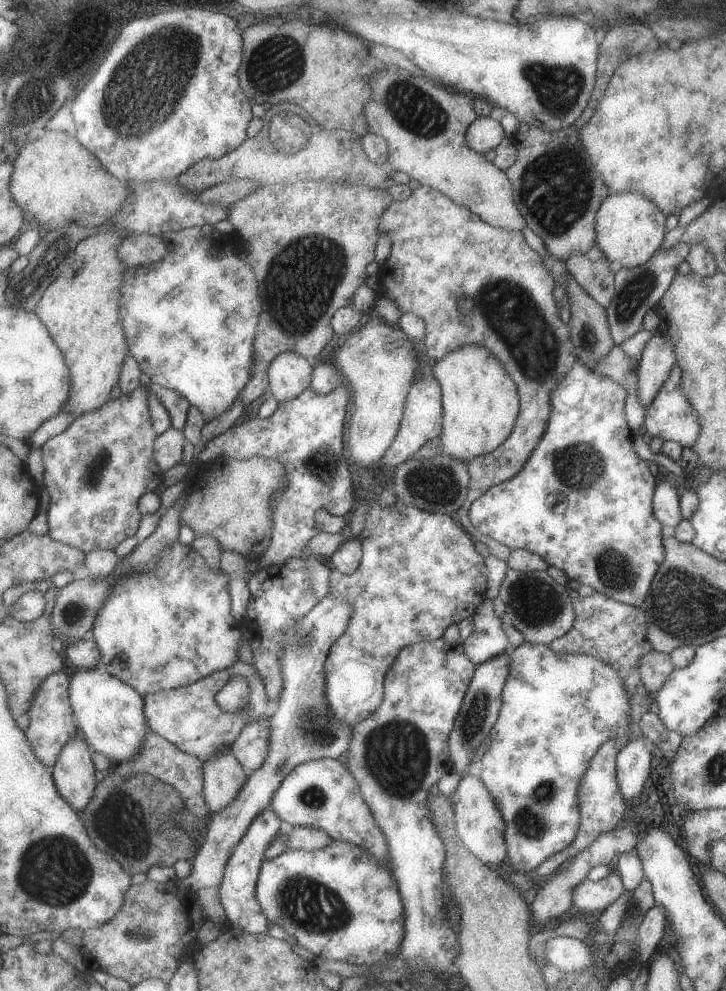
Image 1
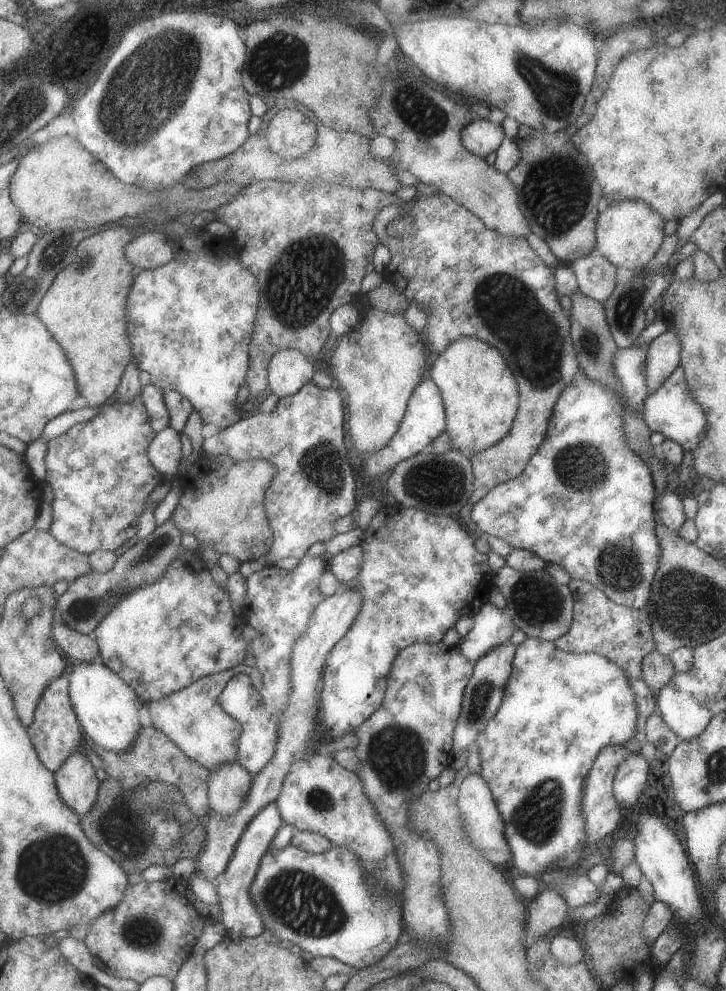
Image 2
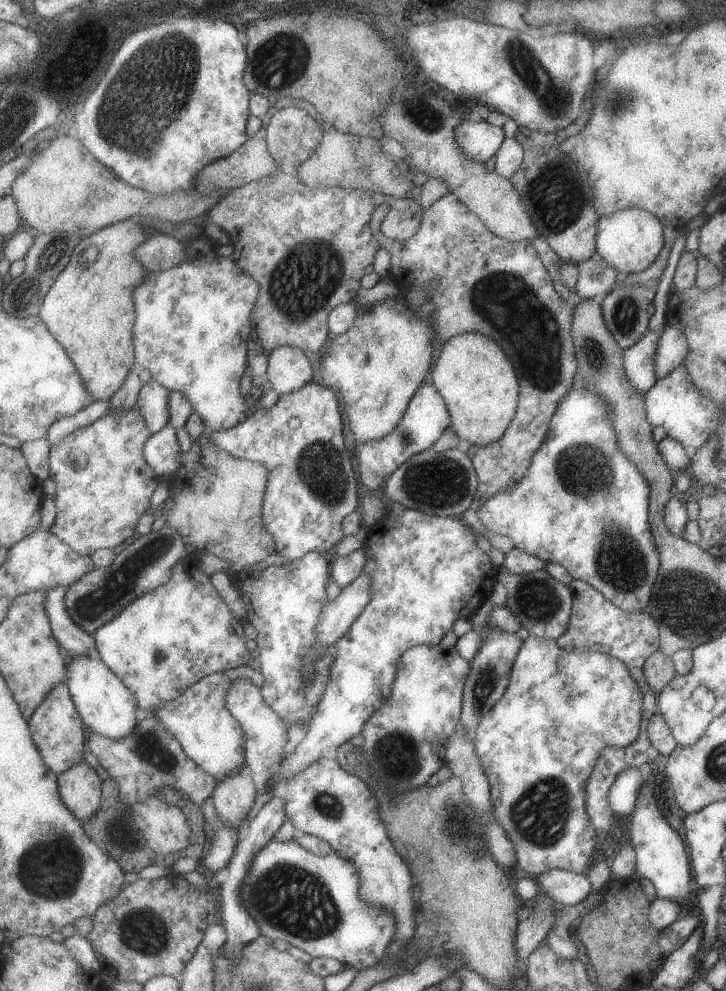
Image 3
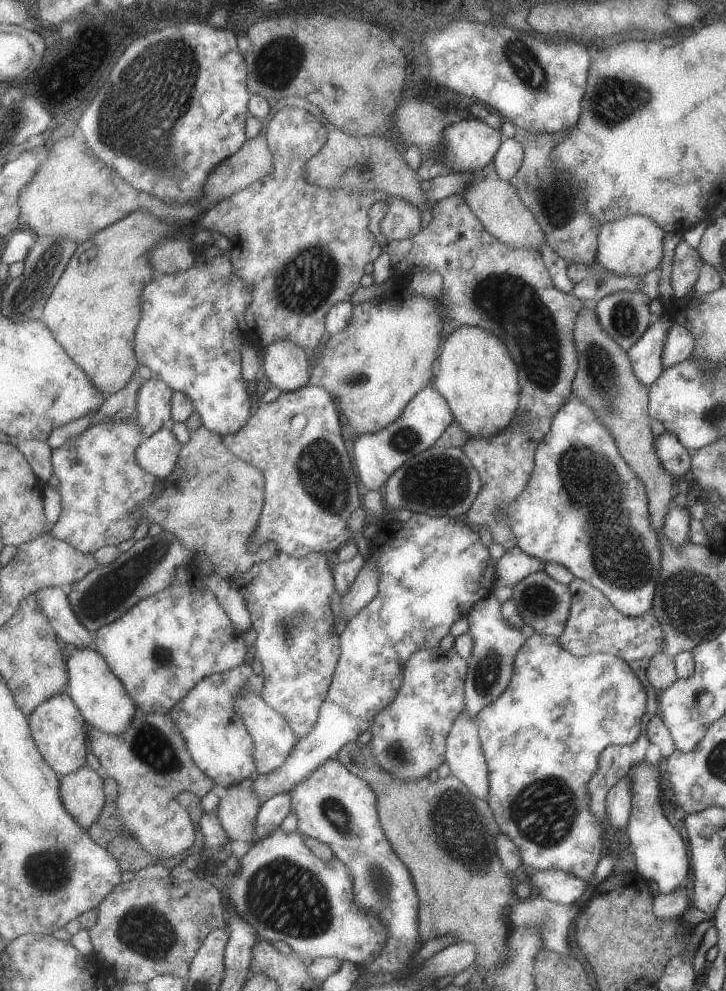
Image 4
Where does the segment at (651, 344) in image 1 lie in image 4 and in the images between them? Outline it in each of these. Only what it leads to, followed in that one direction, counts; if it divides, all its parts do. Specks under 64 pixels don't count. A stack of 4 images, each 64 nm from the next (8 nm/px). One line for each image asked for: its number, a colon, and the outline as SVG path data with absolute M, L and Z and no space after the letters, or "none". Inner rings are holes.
2: M669 330L647 344L647 396L655 392L679 366L679 352L679 340Z
3: M665 324L665 330L659 336L657 352L655 352L657 380L673 372L677 366L681 366L687 358L687 352L689 352L689 344L685 334L673 324Z
4: M673 324L665 336L665 348L663 348L663 368L671 368L683 360L687 360L695 350L695 338L685 326Z

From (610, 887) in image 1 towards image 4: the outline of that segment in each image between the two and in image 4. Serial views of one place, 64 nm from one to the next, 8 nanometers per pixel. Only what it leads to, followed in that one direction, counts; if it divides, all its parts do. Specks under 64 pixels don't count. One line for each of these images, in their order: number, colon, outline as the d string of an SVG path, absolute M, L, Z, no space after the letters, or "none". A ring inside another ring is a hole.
2: M561 868L551 870L543 876L543 882L547 888L557 890L571 908L581 908L587 904L595 904L599 896L609 896L613 902L617 900L617 892L623 892L625 880L617 870L613 870L603 886L597 886L591 882L589 874L575 874L575 872L565 872Z
3: M551 870L537 880L543 896L551 896L561 906L567 906L571 912L595 890L589 876L567 870Z
4: M539 870L527 878L531 880L529 886L537 890L537 894L563 906L573 906L585 894L589 884L587 880L565 870Z

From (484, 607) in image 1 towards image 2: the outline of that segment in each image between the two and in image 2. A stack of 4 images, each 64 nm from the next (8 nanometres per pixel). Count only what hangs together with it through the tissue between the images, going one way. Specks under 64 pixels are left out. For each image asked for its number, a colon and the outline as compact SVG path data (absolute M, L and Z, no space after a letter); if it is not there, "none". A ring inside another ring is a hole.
2: M487 602L475 616L475 628L461 640L461 652L477 664L493 648L509 644L515 632L517 626L511 618L507 618L505 610L497 608L493 602Z

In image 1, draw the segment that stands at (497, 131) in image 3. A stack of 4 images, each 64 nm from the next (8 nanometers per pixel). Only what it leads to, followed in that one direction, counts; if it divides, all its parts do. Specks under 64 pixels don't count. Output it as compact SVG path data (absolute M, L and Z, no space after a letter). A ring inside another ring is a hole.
M479 118L467 132L467 142L471 148L475 148L481 154L487 154L489 150L497 150L503 140L507 138L507 130L501 122L495 122L493 118Z

